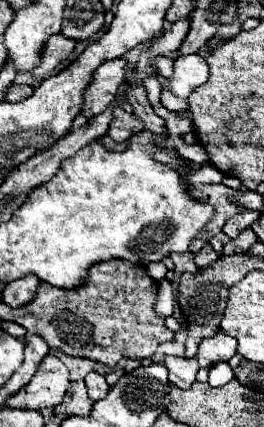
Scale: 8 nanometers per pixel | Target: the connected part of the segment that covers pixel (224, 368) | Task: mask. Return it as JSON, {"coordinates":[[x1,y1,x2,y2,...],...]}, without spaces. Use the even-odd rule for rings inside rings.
{"coordinates":[[215,362,209,366,209,384,211,386,225,386,229,380,233,380,233,370,227,362]]}

